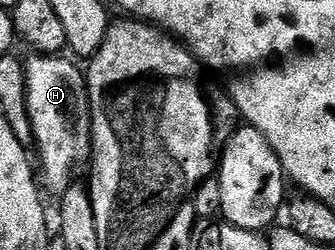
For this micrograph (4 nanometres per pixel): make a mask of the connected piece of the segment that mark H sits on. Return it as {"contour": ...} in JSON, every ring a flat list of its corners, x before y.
{"contour":[[32,55,26,61,27,124,32,124,40,161,52,177,64,177,75,161,89,156,92,147,92,114,88,111,85,74,64,55]]}

